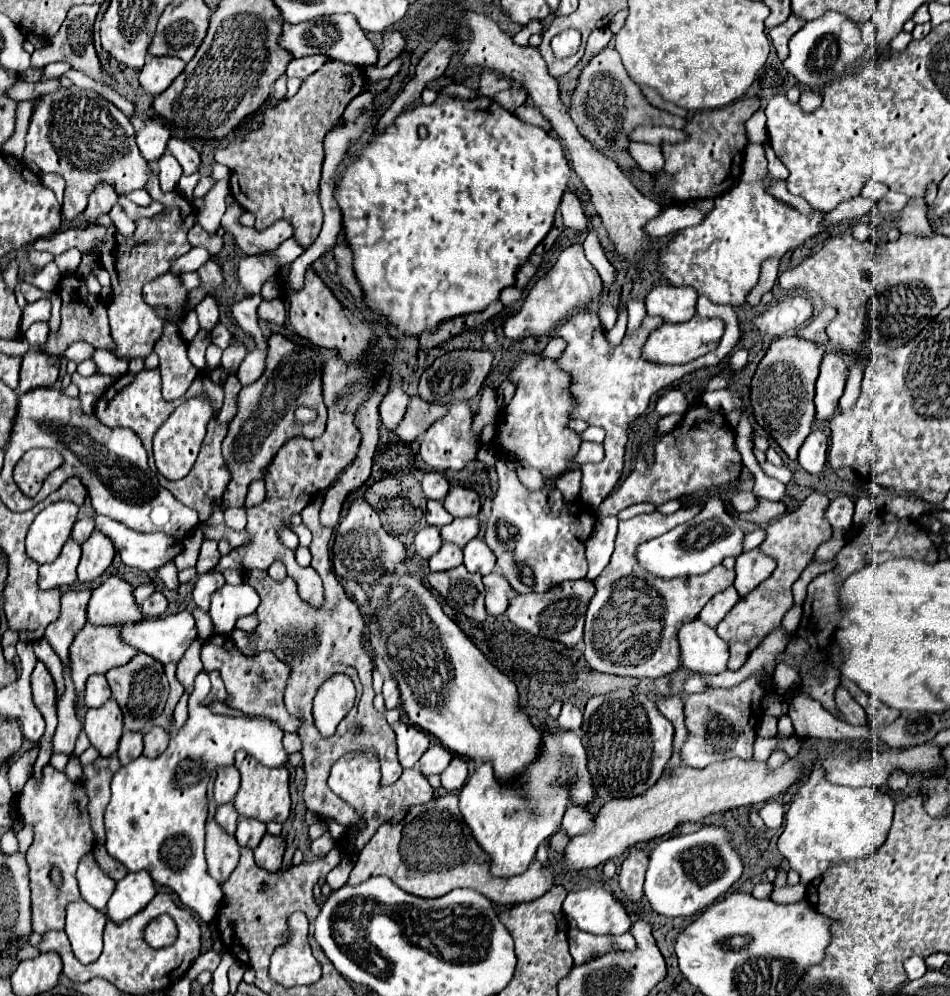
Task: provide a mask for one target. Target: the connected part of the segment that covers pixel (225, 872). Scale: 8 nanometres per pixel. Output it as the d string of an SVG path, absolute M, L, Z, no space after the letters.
M213 818L207 822L205 856L207 856L207 872L217 882L225 882L239 862L239 844L235 836L223 832Z

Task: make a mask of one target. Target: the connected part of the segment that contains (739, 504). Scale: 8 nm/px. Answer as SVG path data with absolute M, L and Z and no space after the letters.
M739 490L739 492L735 492L733 496L731 496L731 506L737 510L737 512L749 512L749 510L753 510L755 508L755 504L757 504L757 498L755 498L755 494L753 492L745 492L745 490Z

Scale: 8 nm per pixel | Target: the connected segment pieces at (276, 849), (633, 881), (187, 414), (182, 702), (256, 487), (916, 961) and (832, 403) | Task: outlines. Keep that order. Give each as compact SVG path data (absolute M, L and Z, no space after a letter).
M265 834L259 846L255 848L255 862L259 864L259 868L265 868L267 872L277 872L283 862L285 846L287 842L283 836Z
M633 848L621 866L619 882L621 882L621 890L627 894L629 900L641 900L643 896L643 878L645 878L645 868L649 864L647 860L649 854L645 850Z
M205 396L187 400L179 404L173 414L165 420L165 424L155 432L153 438L153 456L155 456L155 466L161 476L167 480L181 480L189 474L191 464L199 452L199 446L205 436L205 426L213 416L213 408Z
M185 691L183 696L180 698L178 704L174 710L174 730L179 730L186 722L188 718L188 699L189 693Z
M264 480L253 481L249 486L244 508L247 509L259 505L265 499L265 494L266 488Z
M911 956L905 960L905 972L909 976L909 980L915 980L915 978L921 978L925 972L927 972L927 966L925 966L925 960L919 958L919 956Z
M825 352L821 362L821 372L817 378L817 420L827 420L839 408L839 398L843 396L847 382L847 358L843 352Z

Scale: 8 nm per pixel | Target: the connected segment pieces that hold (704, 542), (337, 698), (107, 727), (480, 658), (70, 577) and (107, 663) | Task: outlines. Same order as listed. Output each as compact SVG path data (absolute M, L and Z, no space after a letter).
M719 496L709 498L705 508L687 524L681 524L667 534L653 538L639 546L637 558L647 572L659 578L677 578L691 574L705 574L713 566L721 564L727 556L739 556L743 552L743 536L745 532L731 522L731 516L725 512L725 504Z
M335 674L319 688L313 700L315 726L323 738L335 734L337 724L349 714L355 702L355 686L349 676Z
M109 700L101 708L91 708L85 716L83 726L91 744L103 758L109 758L117 752L117 744L123 734L123 716L115 700Z
M385 572L379 580L379 584L371 584L371 592L369 592L369 610L371 614L367 616L367 638L369 638L369 648L373 652L373 656L381 656L383 662L389 666L391 674L395 676L397 684L399 684L399 692L401 692L401 702L403 702L403 710L405 714L409 716L409 720L413 724L417 724L419 728L427 730L429 734L433 734L445 748L449 748L451 752L457 752L459 756L467 756L471 760L477 760L477 762L491 762L493 764L493 770L495 770L495 776L499 778L499 782L507 782L515 776L519 776L529 764L531 760L535 758L535 754L539 752L539 744L541 744L541 734L535 730L535 726L531 724L529 716L525 712L519 710L519 694L517 694L517 686L513 684L511 678L507 678L505 674L501 674L485 656L483 652L461 632L461 628L441 610L439 602L433 598L433 594L413 576L405 574L405 576L399 576L397 572Z
M69 538L55 562L41 564L39 568L39 588L49 590L49 588L65 588L77 582L77 564L81 560L81 546Z
M85 624L77 634L75 634L75 640L69 648L69 664L71 664L71 680L75 684L75 708L79 708L79 696L83 694L83 688L85 688L85 682L89 676L93 674L105 674L107 670L115 668L115 666L123 666L127 664L133 656L137 654L135 648L123 644L119 640L119 632L117 628L113 626L91 626L91 624Z

